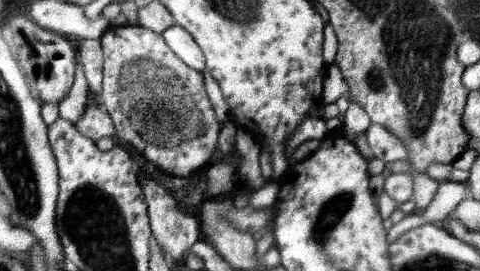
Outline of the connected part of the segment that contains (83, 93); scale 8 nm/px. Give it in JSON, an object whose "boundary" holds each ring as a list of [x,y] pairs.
{"boundary":[[[78,64],[78,71],[74,74],[74,81],[70,85],[70,90],[58,105],[59,117],[71,121],[73,125],[77,124],[81,115],[85,113],[87,95],[89,95],[88,81]]]}

